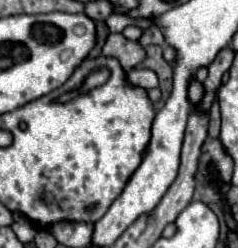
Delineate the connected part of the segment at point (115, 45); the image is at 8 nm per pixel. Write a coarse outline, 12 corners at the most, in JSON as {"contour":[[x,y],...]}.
{"contour":[[109,34],[103,54],[117,58],[125,72],[145,58],[145,50],[123,34]]}

